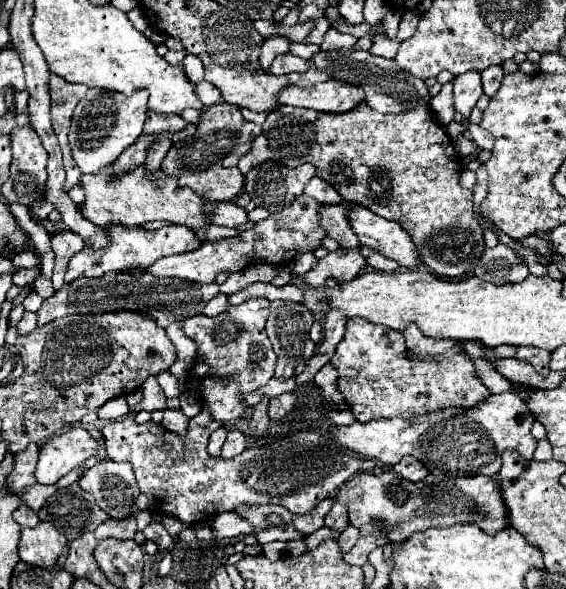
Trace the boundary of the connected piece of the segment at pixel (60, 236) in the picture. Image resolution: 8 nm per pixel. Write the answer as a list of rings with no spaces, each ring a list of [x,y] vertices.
[[[63,229],[63,231],[57,231],[51,239],[51,247],[53,247],[53,253],[55,253],[55,269],[53,269],[53,287],[55,289],[61,289],[63,287],[63,275],[65,275],[65,267],[69,263],[69,259],[79,253],[85,243],[79,235],[73,235],[73,231],[69,229]]]

